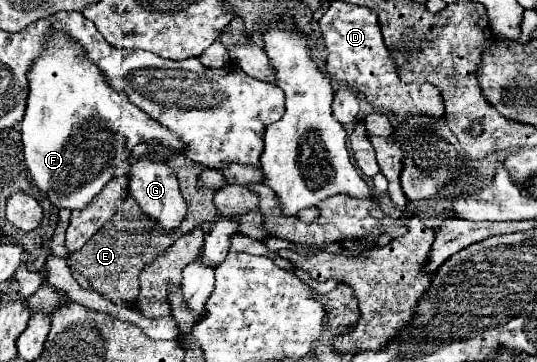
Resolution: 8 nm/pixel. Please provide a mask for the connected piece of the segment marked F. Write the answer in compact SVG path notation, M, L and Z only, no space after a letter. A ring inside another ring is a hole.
M55 34L47 42L47 50L33 62L29 70L29 98L27 110L21 122L21 136L25 146L25 164L29 174L53 206L59 210L83 210L101 190L103 186L117 174L115 166L121 166L129 160L133 146L139 142L159 140L165 146L175 150L183 148L183 142L165 130L159 122L149 118L141 108L129 102L123 92L113 90L97 66L93 66L81 52L81 46L71 42L65 34Z

